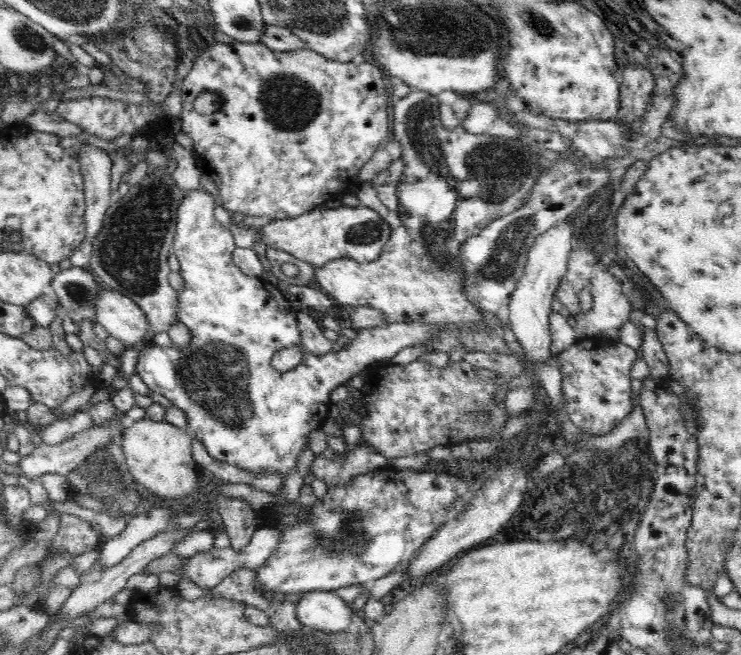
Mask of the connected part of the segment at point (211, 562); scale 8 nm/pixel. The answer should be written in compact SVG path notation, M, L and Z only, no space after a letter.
M269 527L256 528L250 544L242 550L235 550L228 546L228 548L215 548L208 552L200 552L200 554L194 554L187 558L185 562L186 566L182 570L172 570L161 573L159 575L160 583L163 585L178 585L182 578L192 581L192 583L198 585L203 590L215 588L218 584L221 584L222 580L225 580L233 571L239 569L256 570L260 566L264 566L265 560L268 560L269 556L272 556L272 552L278 548L278 542L282 538L282 532L278 529L270 529Z

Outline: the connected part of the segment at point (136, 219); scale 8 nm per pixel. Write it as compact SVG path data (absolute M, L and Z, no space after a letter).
M156 170L154 174L146 176L140 184L140 188L130 186L130 190L125 197L121 197L114 204L109 206L105 214L102 230L97 237L92 240L92 257L87 266L88 270L96 276L96 280L102 284L103 288L118 291L127 296L146 312L146 318L150 321L150 330L156 333L168 330L168 327L180 320L177 291L170 287L168 275L171 273L168 267L168 252L173 248L173 238L177 225L178 205L184 198L184 192L178 190L176 182L172 180L166 170Z

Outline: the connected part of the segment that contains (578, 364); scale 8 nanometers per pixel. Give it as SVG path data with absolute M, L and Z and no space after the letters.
M598 337L582 338L555 357L563 376L561 391L565 409L572 424L597 437L608 434L633 411L630 370L638 360L635 348Z

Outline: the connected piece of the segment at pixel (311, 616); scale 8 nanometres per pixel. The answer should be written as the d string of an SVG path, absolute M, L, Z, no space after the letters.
M305 592L297 602L297 617L303 626L340 633L348 631L352 626L352 611L344 600L334 592Z

